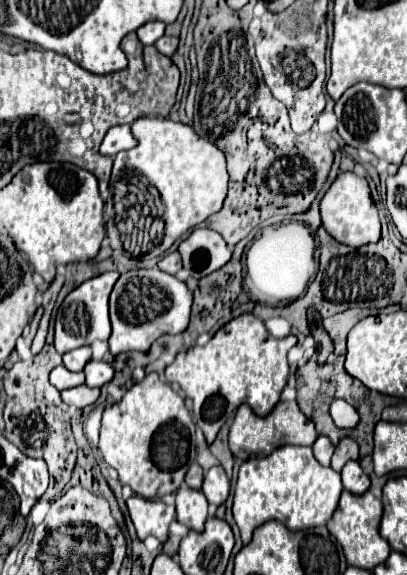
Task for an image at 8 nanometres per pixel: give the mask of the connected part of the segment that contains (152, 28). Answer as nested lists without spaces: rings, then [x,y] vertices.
[[[151,21],[151,23],[141,25],[135,33],[137,33],[137,37],[139,37],[139,41],[141,41],[143,45],[153,45],[153,43],[163,35],[163,31],[165,31],[165,23],[161,23],[161,21]]]

